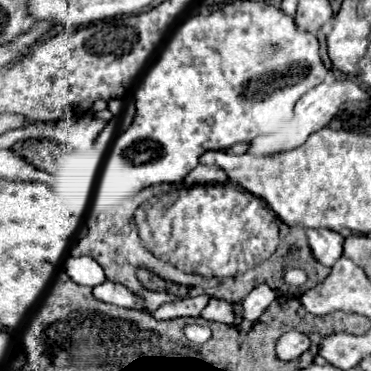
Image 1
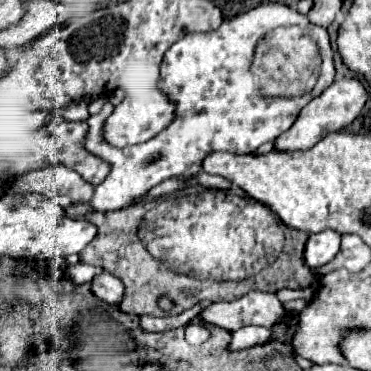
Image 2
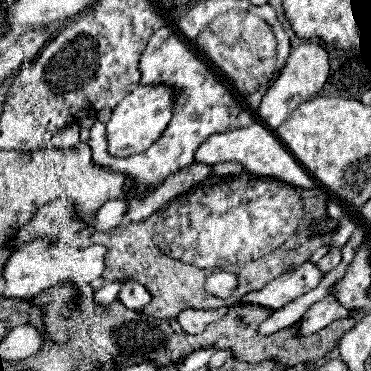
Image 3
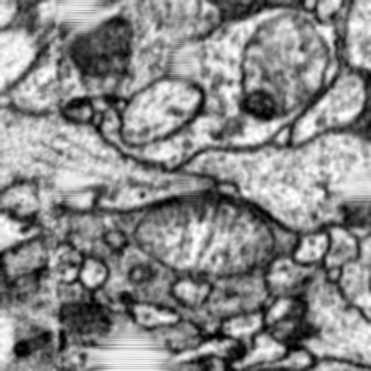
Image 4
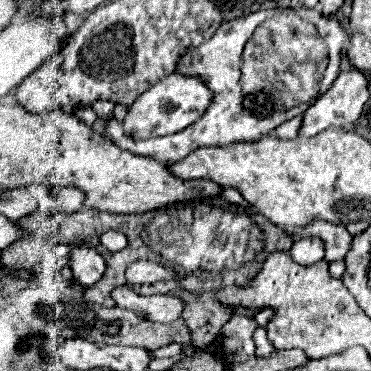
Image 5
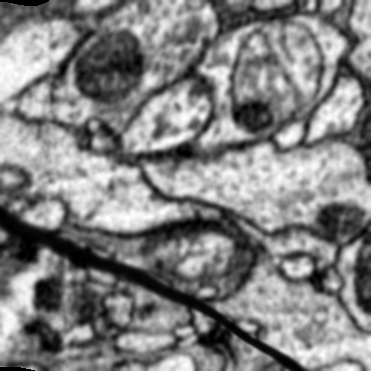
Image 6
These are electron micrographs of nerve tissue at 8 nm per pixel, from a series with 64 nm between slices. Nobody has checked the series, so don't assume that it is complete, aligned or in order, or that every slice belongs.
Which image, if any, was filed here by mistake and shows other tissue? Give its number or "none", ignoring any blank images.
none

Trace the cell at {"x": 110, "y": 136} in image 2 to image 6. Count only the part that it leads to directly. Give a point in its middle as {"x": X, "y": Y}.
{"x": 174, "y": 118}

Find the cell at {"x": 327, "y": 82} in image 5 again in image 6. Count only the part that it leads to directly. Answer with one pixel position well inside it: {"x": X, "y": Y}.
{"x": 334, "y": 45}

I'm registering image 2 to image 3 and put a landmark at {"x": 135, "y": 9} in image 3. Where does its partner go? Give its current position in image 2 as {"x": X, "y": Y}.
{"x": 170, "y": 8}

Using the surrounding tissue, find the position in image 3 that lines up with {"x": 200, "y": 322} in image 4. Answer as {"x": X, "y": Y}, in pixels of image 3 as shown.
{"x": 243, "y": 307}

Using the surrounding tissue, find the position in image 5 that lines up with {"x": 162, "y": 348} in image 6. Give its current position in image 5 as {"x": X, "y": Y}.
{"x": 155, "y": 362}

